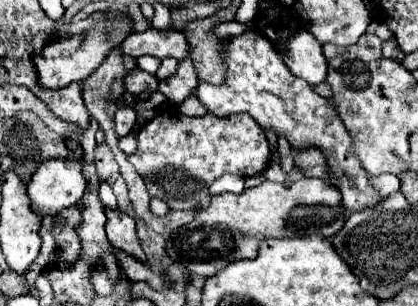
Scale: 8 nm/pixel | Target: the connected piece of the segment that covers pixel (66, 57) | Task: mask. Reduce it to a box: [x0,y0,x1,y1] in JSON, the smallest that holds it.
[34,21,112,89]

